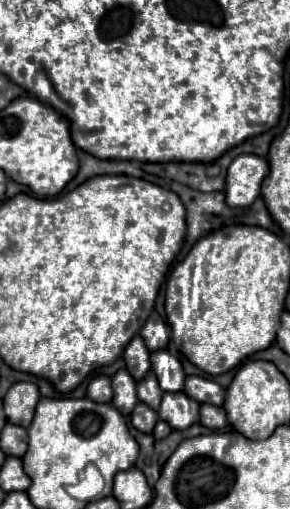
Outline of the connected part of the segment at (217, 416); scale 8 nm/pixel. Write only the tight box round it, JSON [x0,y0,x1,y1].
[200,405,228,429]

